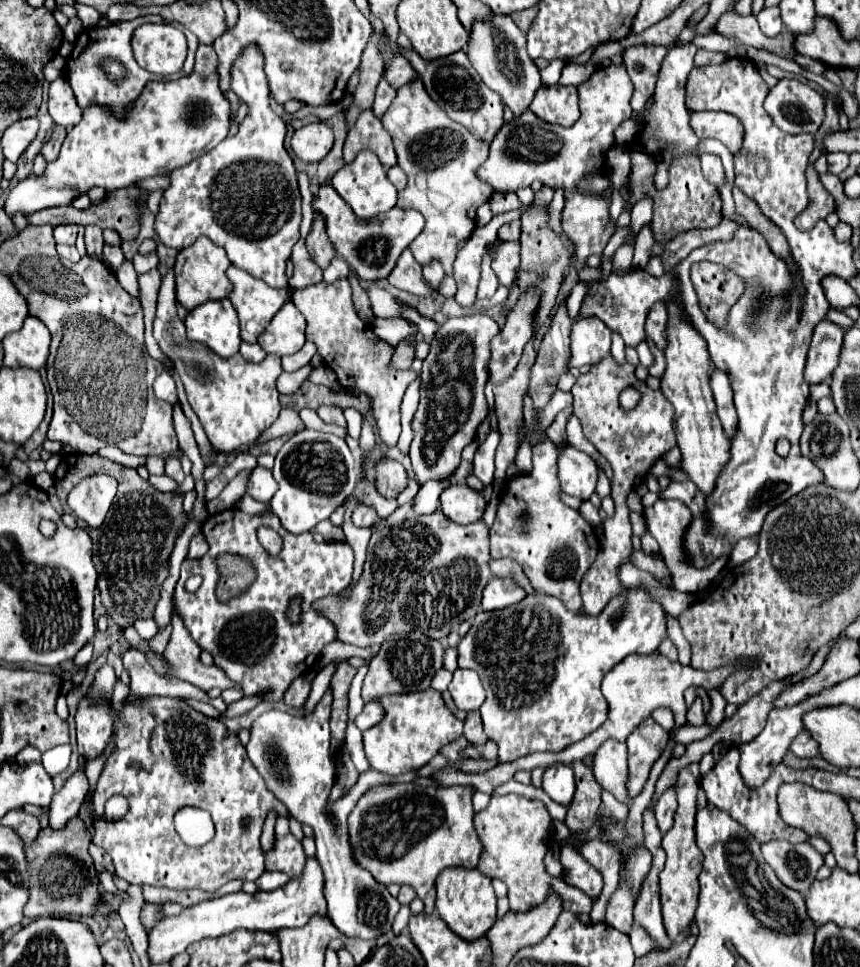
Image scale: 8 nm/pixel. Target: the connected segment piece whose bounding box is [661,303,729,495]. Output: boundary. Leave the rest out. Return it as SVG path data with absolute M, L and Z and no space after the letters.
M675 303L667 305L669 323L667 323L667 371L661 377L661 393L675 407L675 435L677 447L683 455L681 469L689 475L689 479L705 493L713 491L717 475L725 461L729 461L729 437L725 435L721 421L717 417L713 393L709 387L709 371L713 371L713 361L707 353L705 339L681 317L681 311Z

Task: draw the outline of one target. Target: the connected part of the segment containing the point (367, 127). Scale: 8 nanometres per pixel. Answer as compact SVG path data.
M363 111L355 125L349 129L345 145L343 145L343 159L345 163L351 163L359 151L369 149L377 153L379 161L385 167L393 167L397 163L397 155L393 149L393 141L389 133L383 129L381 121L373 115L373 111Z

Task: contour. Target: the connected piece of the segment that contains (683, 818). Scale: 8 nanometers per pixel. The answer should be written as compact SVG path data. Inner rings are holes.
M691 763L685 769L681 769L677 779L677 813L675 823L671 827L671 839L663 839L663 849L667 853L665 869L659 873L661 879L661 905L663 905L663 925L669 935L669 939L677 939L685 933L689 933L691 923L695 921L695 909L697 909L697 895L699 895L699 873L701 873L701 851L695 845L695 797L699 791L699 763Z

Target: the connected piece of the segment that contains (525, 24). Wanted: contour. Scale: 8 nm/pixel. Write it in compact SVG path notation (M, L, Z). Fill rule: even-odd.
M529 7L529 9L525 9L525 11L517 11L517 13L513 13L511 17L513 17L513 21L517 23L517 27L519 27L521 31L527 31L527 29L531 27L531 23L533 23L537 11L539 11L537 7Z

